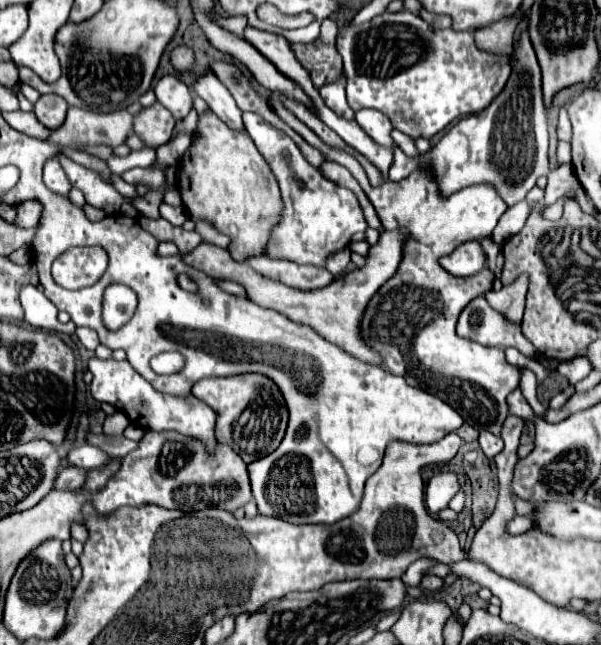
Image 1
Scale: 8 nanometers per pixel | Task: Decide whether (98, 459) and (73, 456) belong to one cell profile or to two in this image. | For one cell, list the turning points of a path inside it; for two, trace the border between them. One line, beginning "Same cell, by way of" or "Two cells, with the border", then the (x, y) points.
Same cell, by way of (87, 454)

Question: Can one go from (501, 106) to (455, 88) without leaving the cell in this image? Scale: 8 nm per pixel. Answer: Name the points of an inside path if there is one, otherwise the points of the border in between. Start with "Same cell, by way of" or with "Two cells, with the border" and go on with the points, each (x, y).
Two cells, with the border (458, 120), (474, 113), (479, 113), (482, 109), (488, 107), (500, 94), (511, 73), (510, 56)

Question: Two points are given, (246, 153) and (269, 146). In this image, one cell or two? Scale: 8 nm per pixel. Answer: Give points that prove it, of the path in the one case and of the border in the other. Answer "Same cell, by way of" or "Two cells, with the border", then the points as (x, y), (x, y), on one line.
Two cells, with the border (244, 130), (248, 132), (252, 141), (256, 144), (257, 150), (270, 166), (281, 191), (280, 220), (277, 220), (277, 223), (271, 229)

